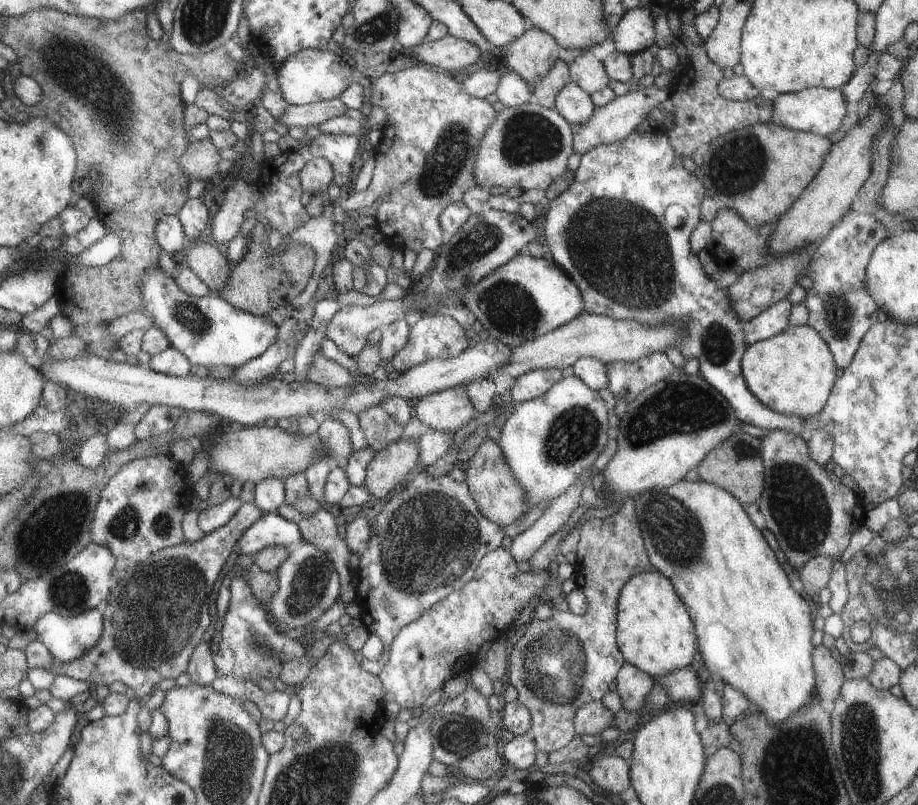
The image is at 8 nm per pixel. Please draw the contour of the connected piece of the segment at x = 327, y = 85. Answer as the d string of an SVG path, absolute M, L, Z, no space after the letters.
M311 48L298 51L280 64L278 80L282 96L290 105L305 105L340 96L352 83L358 81L354 80L356 72L354 67L342 62L336 52Z

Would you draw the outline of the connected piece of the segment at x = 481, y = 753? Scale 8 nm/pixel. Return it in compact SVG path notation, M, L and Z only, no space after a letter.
M490 743L466 757L458 765L457 770L462 775L483 781L498 774L502 770L502 766L504 766L504 762L502 762L500 752Z

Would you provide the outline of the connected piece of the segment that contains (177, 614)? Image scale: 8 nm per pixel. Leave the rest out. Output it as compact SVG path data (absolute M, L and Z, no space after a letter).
M255 502L246 503L236 516L217 531L206 534L198 542L186 541L150 556L141 563L132 563L123 572L123 577L113 590L108 600L108 610L105 614L105 634L101 643L93 648L86 656L74 661L59 661L53 652L48 650L48 645L42 640L30 643L27 649L29 668L47 668L62 676L77 678L78 680L89 680L90 684L96 684L107 690L110 684L126 684L133 688L138 698L146 700L154 688L166 680L166 678L178 678L184 672L188 672L194 653L204 641L206 632L212 626L210 620L210 598L216 590L216 582L220 580L220 574L224 566L228 564L234 550L238 550L240 539L254 526L265 514Z

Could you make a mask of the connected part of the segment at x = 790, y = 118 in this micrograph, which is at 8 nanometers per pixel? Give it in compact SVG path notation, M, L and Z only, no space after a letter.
M808 87L798 92L778 95L772 104L773 114L778 116L775 124L795 131L813 132L823 137L839 130L846 114L853 114L841 88Z

